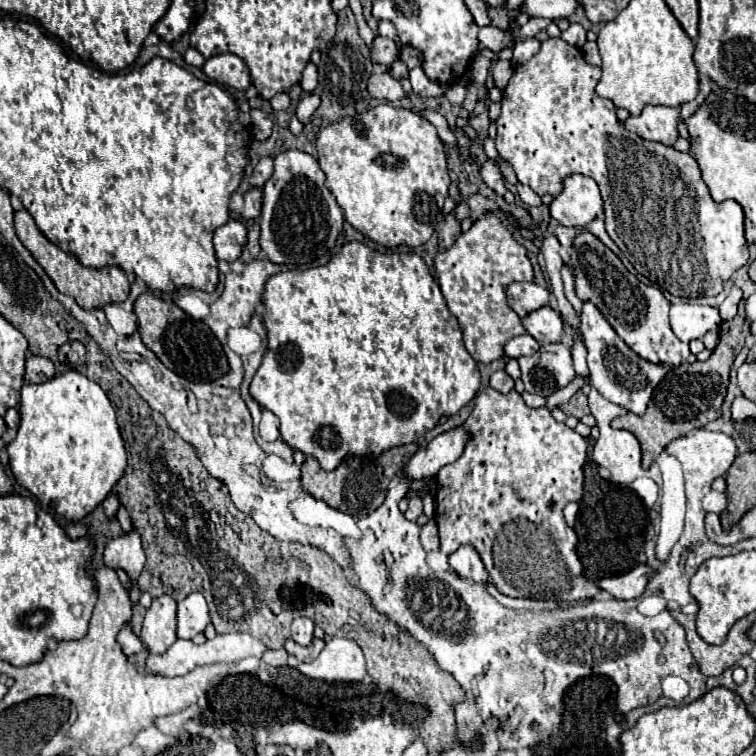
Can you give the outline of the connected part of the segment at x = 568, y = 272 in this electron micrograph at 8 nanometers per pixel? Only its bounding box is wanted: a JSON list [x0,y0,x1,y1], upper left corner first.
[562,263,582,311]

